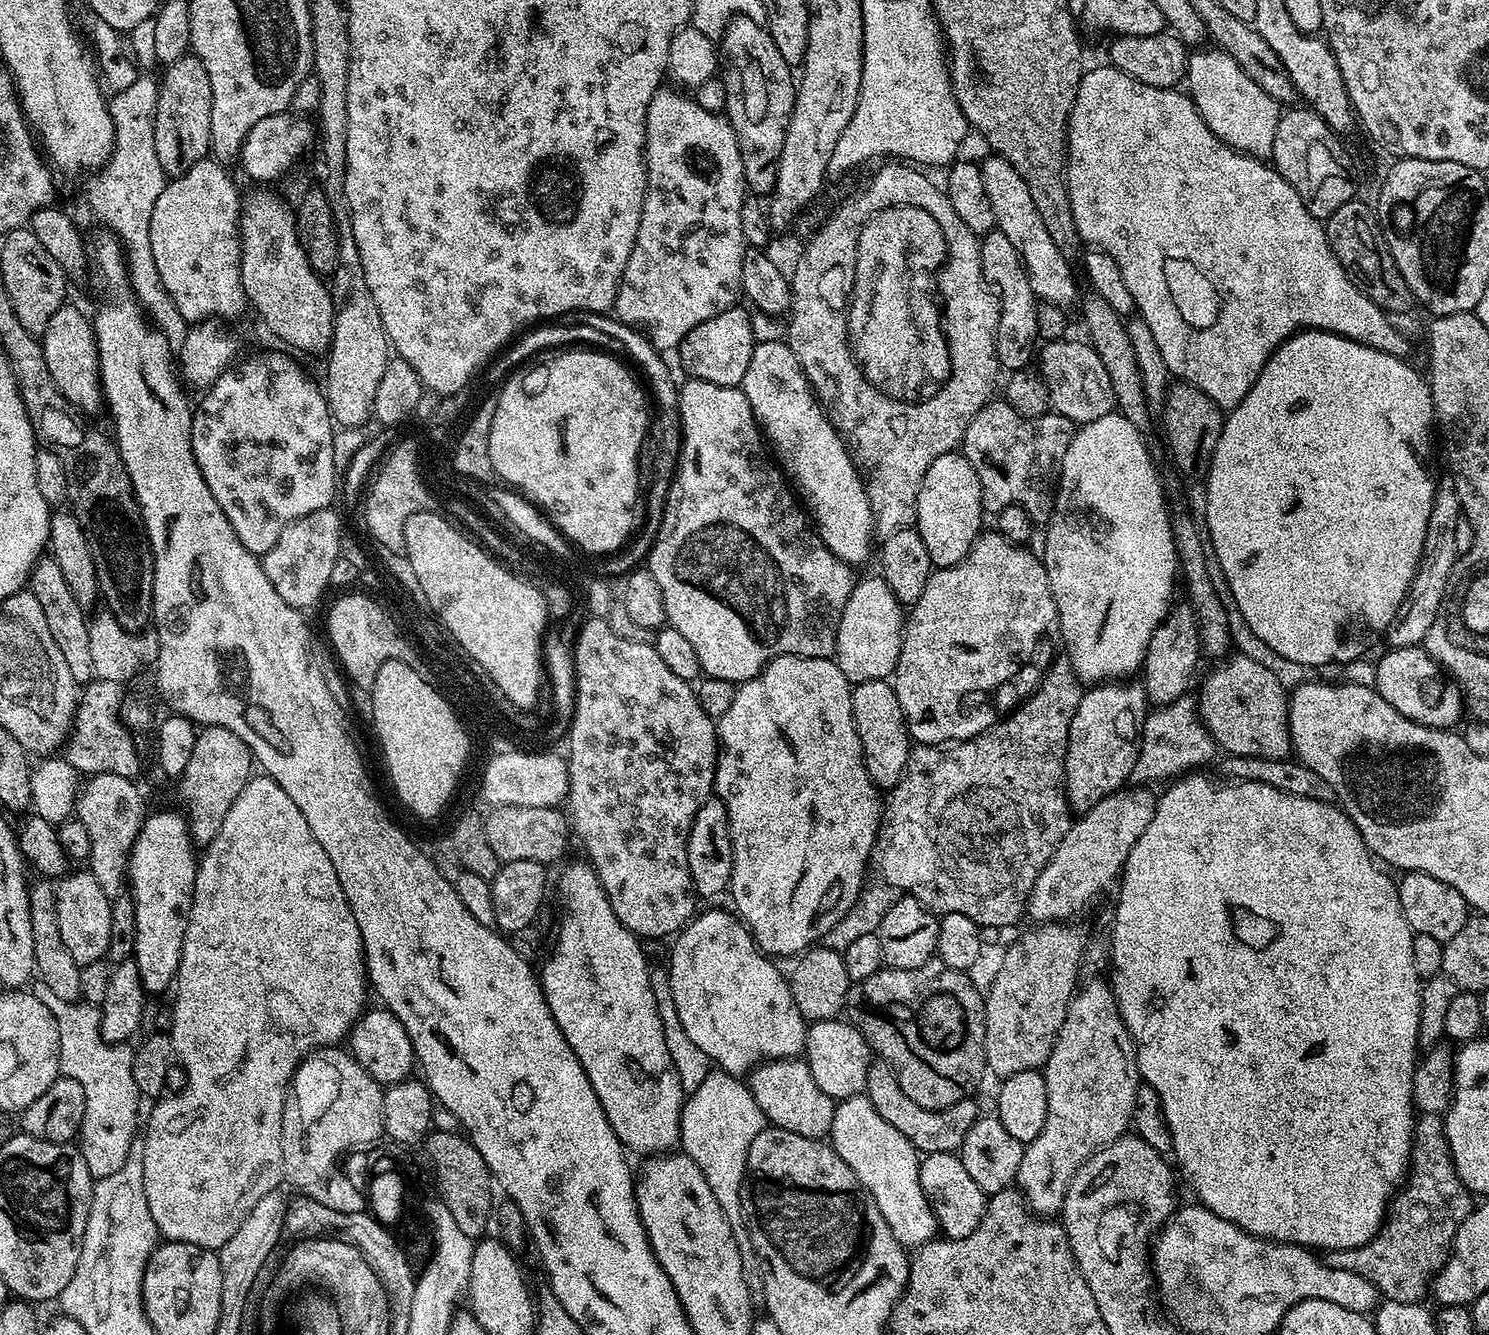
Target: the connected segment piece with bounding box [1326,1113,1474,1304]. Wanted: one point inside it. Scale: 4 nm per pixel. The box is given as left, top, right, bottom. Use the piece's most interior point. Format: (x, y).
(1401, 1262)

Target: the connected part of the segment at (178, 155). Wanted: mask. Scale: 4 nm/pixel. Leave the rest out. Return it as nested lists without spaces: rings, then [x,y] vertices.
[[[189,54],[178,58],[163,69],[164,80],[159,81],[160,93],[154,122],[154,148],[158,150],[158,160],[162,162],[165,177],[175,178],[186,174],[190,166],[209,155],[210,142],[210,106],[212,91],[206,66],[195,56]]]

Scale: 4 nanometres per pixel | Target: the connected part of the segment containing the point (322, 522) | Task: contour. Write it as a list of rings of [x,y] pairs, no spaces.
[[[329,506],[322,510],[314,510],[314,514],[306,514],[286,530],[274,542],[270,551],[262,557],[262,563],[270,582],[274,582],[274,590],[286,598],[290,606],[301,610],[308,610],[311,604],[320,600],[320,595],[330,588],[330,570],[334,567],[336,559],[341,557],[340,516],[335,507]]]

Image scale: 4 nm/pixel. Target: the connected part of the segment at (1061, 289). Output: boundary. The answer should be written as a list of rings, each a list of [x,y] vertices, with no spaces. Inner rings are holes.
[[[992,154],[989,157],[988,161],[980,164],[980,173],[982,186],[986,186],[986,198],[990,198],[990,206],[994,206],[996,228],[1006,234],[1010,242],[1014,242],[1014,250],[1018,250],[1022,258],[1028,272],[1030,290],[1037,301],[1067,309],[1068,303],[1077,299],[1076,280],[1072,277],[1070,262],[1062,255],[1060,248],[1054,246],[1046,226],[1042,226],[1042,218],[1034,207],[1034,198],[1030,198],[1030,190],[1026,190],[1026,182],[1022,182],[1018,170],[1014,170],[1010,162],[998,155]]]

